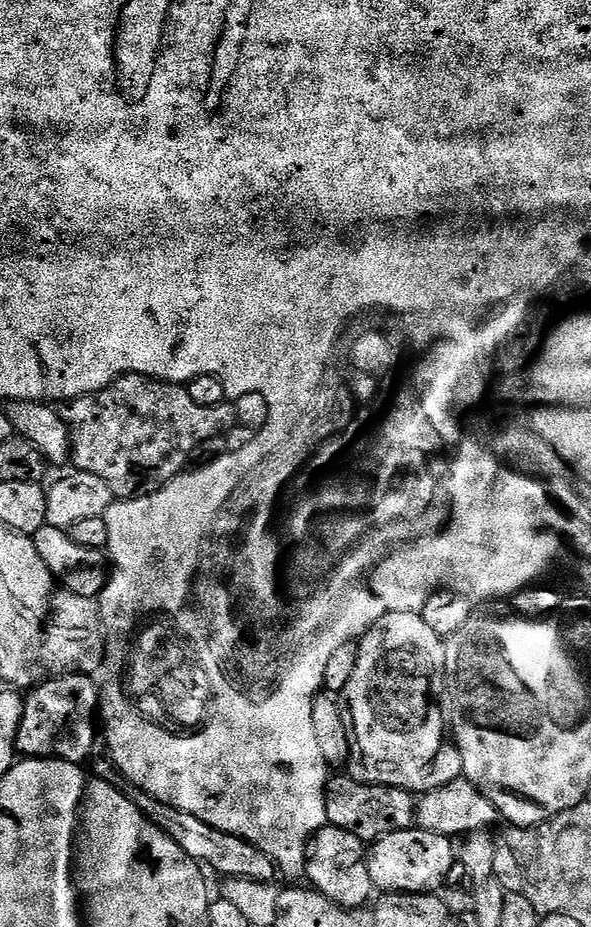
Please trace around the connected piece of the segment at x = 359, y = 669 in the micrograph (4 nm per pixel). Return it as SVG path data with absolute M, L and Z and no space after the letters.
M407 612L406 614L389 614L373 625L364 633L359 641L360 657L354 666L354 674L342 693L342 708L346 713L344 721L350 730L352 737L352 754L350 757L350 775L352 779L363 784L381 784L391 788L401 788L413 794L432 792L436 788L446 786L450 782L461 779L464 767L462 766L462 754L458 750L455 739L450 735L450 720L446 715L446 708L440 705L440 695L446 692L446 673L450 668L450 656L444 653L445 641L430 626L426 626L423 615L419 612Z

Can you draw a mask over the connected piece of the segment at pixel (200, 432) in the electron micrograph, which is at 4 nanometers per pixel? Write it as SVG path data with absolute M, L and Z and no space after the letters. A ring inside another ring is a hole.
M133 372L119 376L89 396L79 396L67 406L61 407L59 413L68 427L71 467L77 472L98 474L98 478L110 486L116 500L147 498L159 492L161 487L189 467L188 462L193 459L192 452L200 443L208 438L224 436L230 429L237 427L236 410L231 403L198 406L198 402L190 398L187 387Z

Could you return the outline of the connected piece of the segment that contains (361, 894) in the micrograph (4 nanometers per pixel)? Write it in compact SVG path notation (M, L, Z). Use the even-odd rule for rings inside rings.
M325 826L312 837L308 845L306 880L317 892L349 910L360 910L368 899L373 899L374 885L368 869L368 852L363 840L354 838L341 828Z

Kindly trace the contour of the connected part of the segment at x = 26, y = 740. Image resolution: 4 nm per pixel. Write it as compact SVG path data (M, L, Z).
M91 675L59 676L37 684L24 696L15 751L24 758L59 758L83 765L96 748L99 707L100 694Z

